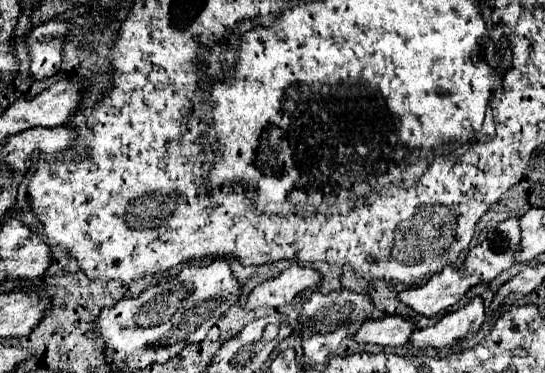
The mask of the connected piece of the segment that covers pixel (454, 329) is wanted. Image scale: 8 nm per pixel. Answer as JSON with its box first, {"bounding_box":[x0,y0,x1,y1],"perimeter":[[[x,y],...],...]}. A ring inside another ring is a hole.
{"bounding_box":[408,296,486,348],"perimeter":[[[476,296],[466,306],[444,314],[434,326],[416,330],[414,336],[410,338],[408,346],[414,346],[414,348],[452,346],[460,340],[474,336],[480,330],[484,318],[486,318],[484,302],[480,296]]]}

